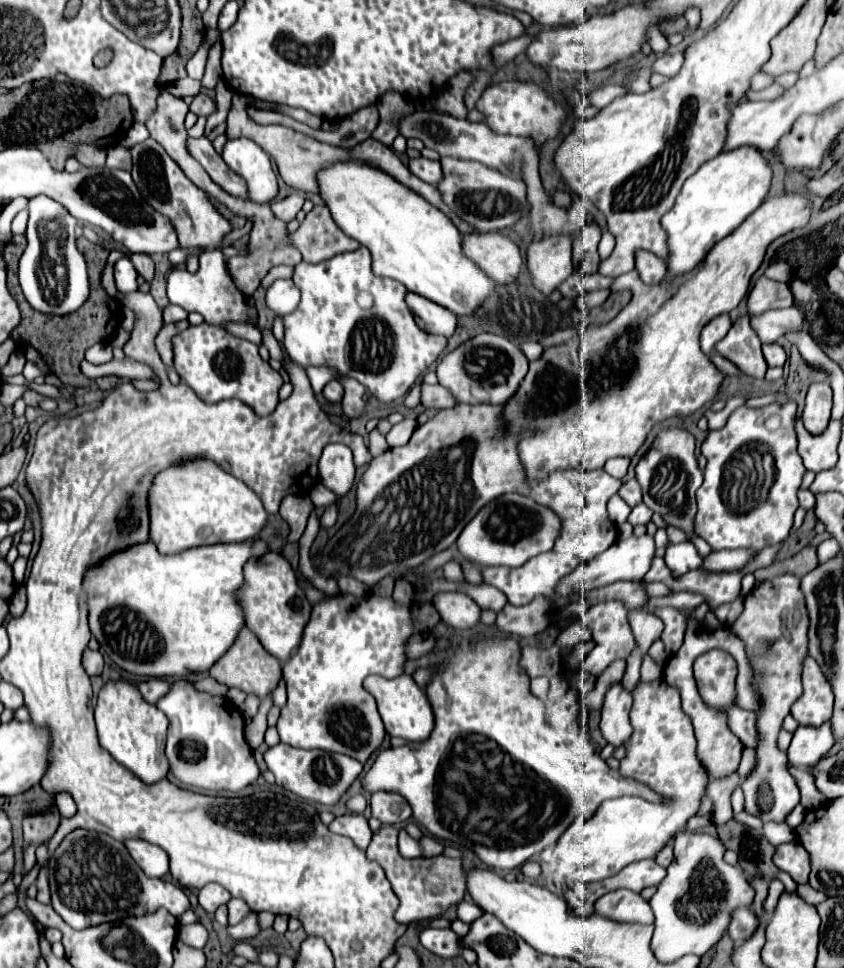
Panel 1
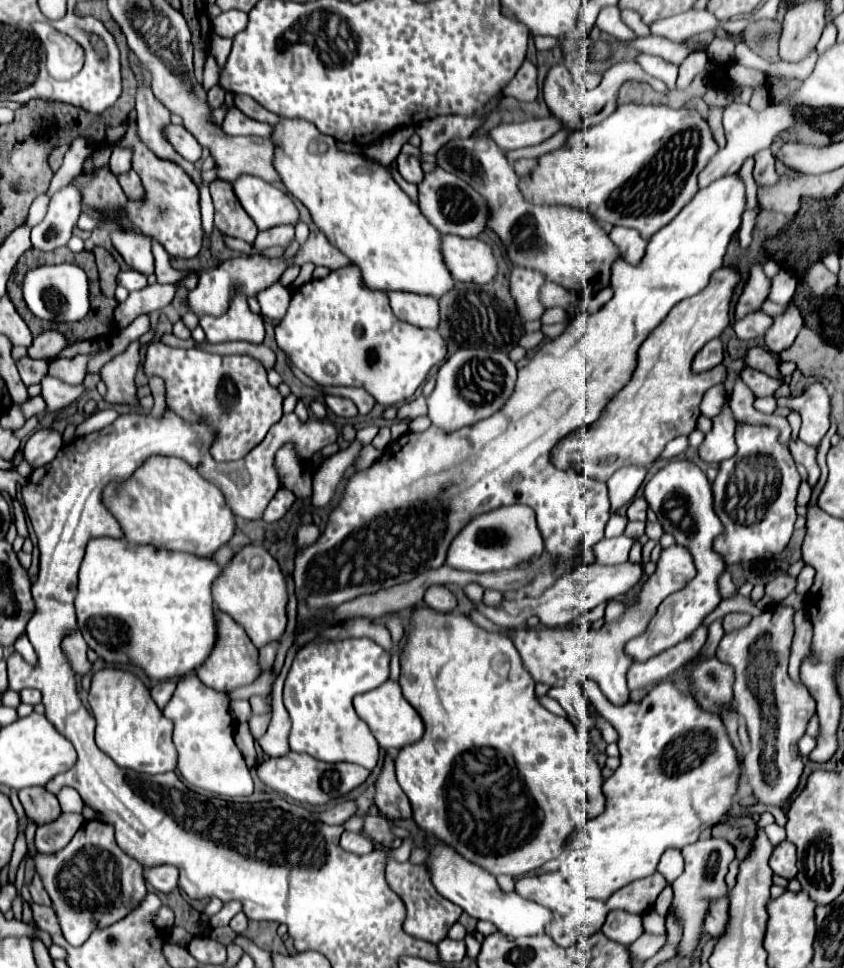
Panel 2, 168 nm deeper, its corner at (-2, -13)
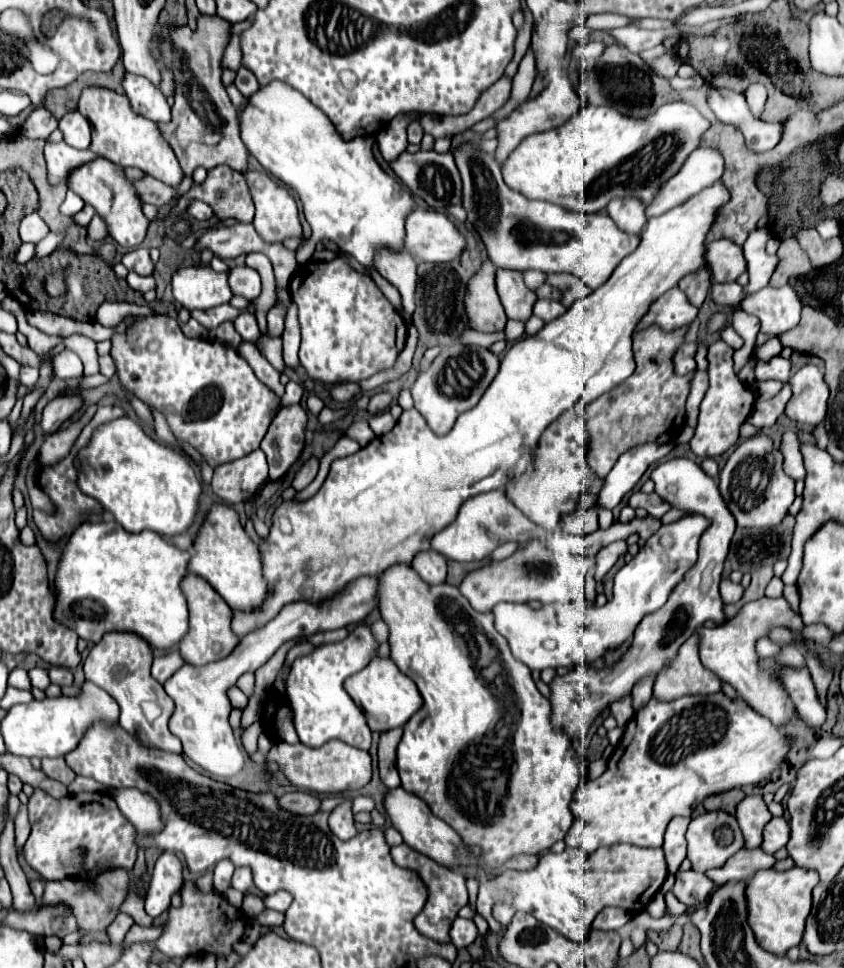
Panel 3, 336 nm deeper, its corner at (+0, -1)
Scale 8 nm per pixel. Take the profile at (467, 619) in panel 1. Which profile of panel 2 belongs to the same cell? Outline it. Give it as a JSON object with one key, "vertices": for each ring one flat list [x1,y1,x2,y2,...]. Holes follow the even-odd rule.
{"vertices":[[431,585,425,591,423,601,437,611,455,611,455,607,457,607,457,601,455,601,453,593,445,585]]}

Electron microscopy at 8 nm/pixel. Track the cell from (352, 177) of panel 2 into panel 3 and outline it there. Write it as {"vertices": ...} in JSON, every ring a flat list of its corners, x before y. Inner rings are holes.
{"vertices":[[271,81,269,85,261,87,255,95,249,97,249,105,241,111,241,139,247,145,249,153,277,179,281,179,285,185,293,187,301,201,303,201,303,213,307,223,311,225,312,235,301,249,296,252,296,260,299,266,305,265,312,257,317,241,329,239,339,245,339,249,351,257,355,257,365,269,369,269,371,279,391,302,399,309,402,307,401,297,397,290,388,290,383,277,375,269,375,257,381,251,401,253,405,251,405,221,415,209,413,195,391,175,387,175,381,165,373,157,373,137,355,137,355,139,341,139,341,135,335,131,333,123,327,119,327,115,315,107,303,93,297,89,291,89,289,85,281,81]]}

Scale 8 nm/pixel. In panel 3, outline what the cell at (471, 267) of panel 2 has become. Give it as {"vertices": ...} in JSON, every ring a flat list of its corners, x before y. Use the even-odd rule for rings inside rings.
{"vertices":[[415,209,407,219,407,251,417,261,447,263,459,257,467,249,463,233,455,223,441,213,427,209]]}

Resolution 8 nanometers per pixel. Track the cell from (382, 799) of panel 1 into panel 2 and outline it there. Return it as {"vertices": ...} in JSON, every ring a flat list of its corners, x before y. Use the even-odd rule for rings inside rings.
{"vertices":[[389,753,385,757,381,775,375,783,375,805,387,819,409,819,411,817,409,799,395,779,393,757]]}

